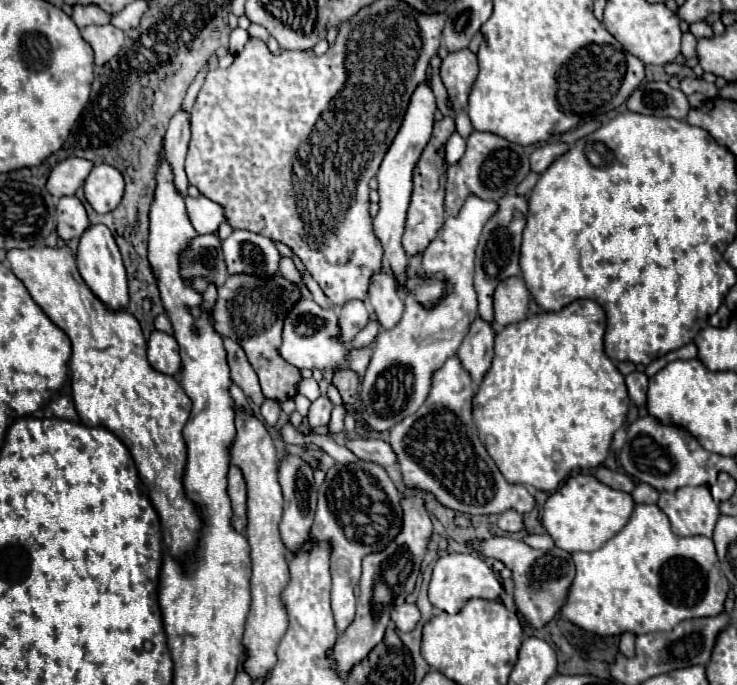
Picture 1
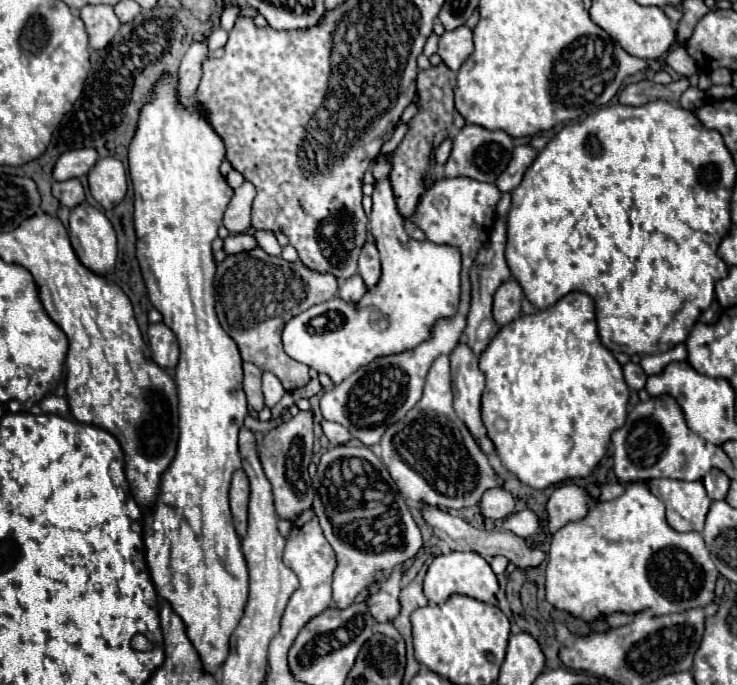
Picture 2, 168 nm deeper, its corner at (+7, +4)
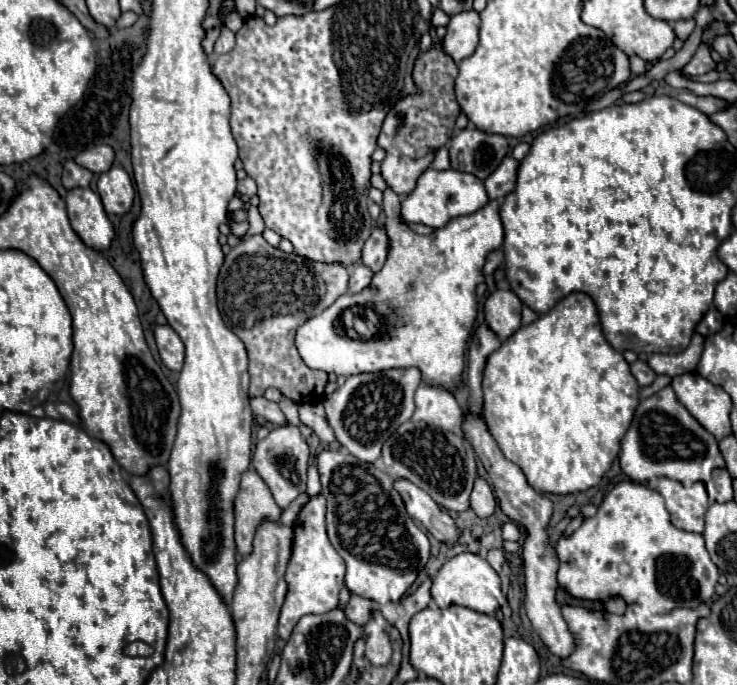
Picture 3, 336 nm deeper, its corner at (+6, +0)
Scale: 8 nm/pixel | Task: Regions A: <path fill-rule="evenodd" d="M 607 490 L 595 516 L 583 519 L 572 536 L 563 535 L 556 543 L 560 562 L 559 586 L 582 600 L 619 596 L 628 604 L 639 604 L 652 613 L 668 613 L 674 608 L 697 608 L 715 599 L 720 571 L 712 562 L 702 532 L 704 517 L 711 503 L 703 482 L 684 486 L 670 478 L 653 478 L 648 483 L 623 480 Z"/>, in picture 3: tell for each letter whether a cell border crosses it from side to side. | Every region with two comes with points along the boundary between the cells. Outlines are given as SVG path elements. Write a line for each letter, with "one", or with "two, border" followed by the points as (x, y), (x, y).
A: two, border (647, 484), (662, 496), (669, 519), (676, 527), (701, 533)

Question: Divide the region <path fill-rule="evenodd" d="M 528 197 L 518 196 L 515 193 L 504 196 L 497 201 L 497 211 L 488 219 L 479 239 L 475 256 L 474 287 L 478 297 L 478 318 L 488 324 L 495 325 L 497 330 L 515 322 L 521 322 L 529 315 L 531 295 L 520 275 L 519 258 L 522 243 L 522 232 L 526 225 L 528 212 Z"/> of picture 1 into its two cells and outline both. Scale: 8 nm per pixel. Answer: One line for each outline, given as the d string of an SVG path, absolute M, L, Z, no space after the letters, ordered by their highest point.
M515 193L504 196L497 201L497 211L488 219L479 239L475 256L474 287L478 297L478 318L494 325L493 293L497 285L508 278L520 277L520 248L522 232L526 225L528 212L528 197L518 196Z
M522 277L508 278L497 285L493 293L494 325L497 330L529 315L531 295Z

